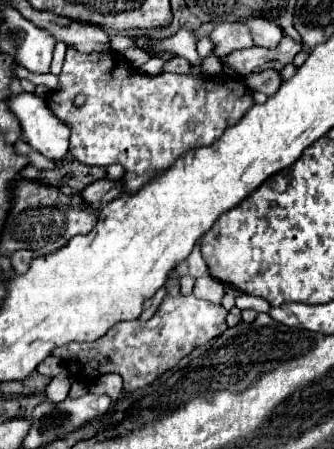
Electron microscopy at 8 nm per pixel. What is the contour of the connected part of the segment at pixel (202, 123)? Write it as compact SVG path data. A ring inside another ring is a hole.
M68 47L60 85L62 89L52 91L46 103L72 131L68 153L84 165L124 165L126 193L142 189L182 153L212 145L228 125L240 121L248 107L254 105L252 91L238 77L220 81L176 73L150 77L132 71L130 65L112 51L86 55ZM76 95L84 95L86 99L80 107L74 105Z

